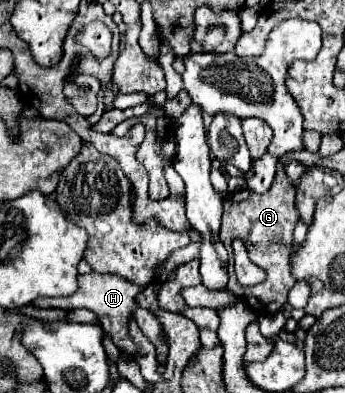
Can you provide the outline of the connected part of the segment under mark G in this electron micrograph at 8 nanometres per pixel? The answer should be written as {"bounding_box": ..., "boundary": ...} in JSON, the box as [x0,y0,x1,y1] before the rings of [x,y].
{"bounding_box":[220,165,298,315],"boundary":[[[282,165],[278,167],[276,179],[266,193],[256,195],[250,189],[244,189],[244,191],[226,195],[222,227],[220,227],[220,241],[230,251],[232,239],[240,237],[248,249],[250,261],[268,273],[264,283],[254,285],[254,287],[244,287],[236,281],[232,263],[228,263],[228,275],[230,275],[228,291],[232,291],[234,295],[238,295],[242,299],[256,299],[256,301],[250,301],[250,303],[254,303],[250,307],[256,315],[278,313],[278,311],[282,311],[280,307],[284,307],[288,303],[288,291],[296,283],[296,279],[290,273],[290,247],[292,247],[292,231],[294,231],[296,223],[298,223],[298,211],[294,207],[294,187],[290,185]]]}

